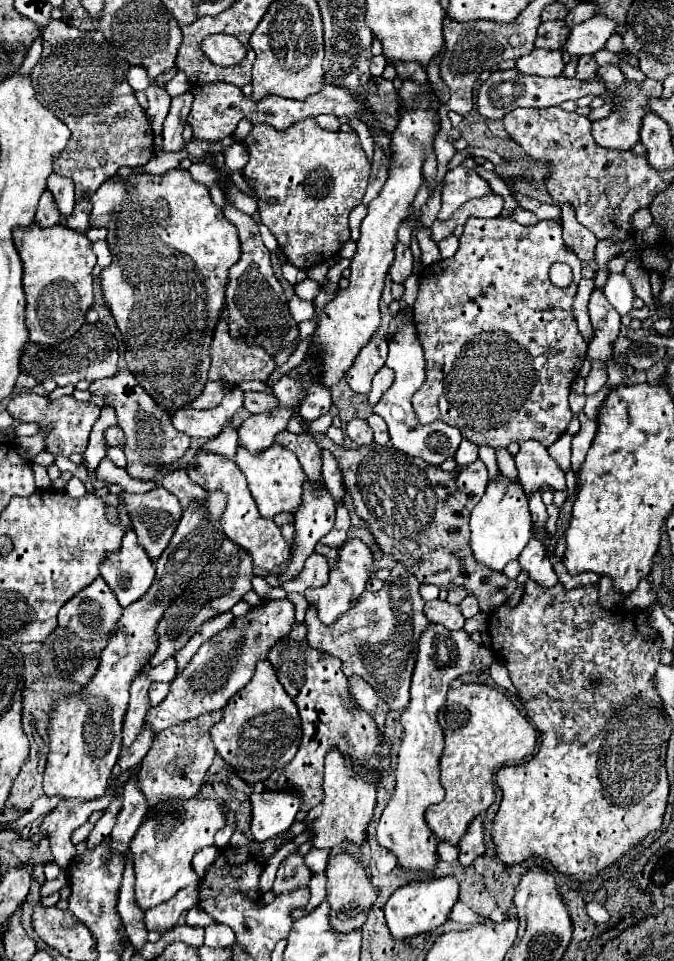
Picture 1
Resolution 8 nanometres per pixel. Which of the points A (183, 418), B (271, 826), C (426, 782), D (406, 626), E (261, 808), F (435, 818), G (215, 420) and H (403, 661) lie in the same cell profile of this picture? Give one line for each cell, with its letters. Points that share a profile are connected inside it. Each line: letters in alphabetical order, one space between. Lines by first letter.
A G
B E
C
D H
F

